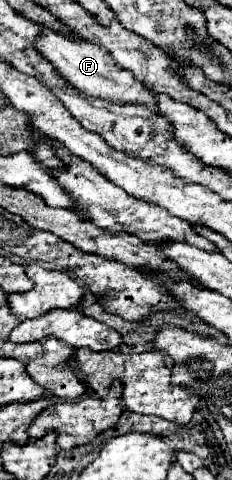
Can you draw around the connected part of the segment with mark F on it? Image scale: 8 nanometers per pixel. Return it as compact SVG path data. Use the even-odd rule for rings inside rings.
M42 26L42 34L36 40L36 48L42 52L42 56L46 56L54 68L70 82L76 84L78 90L84 90L90 96L98 96L104 100L116 100L116 102L142 102L148 106L156 106L156 98L152 96L152 92L138 82L132 72L120 68L112 56L108 56L108 52L104 52L104 48L88 42L88 40L70 40L64 38L58 32L52 32L48 28Z

